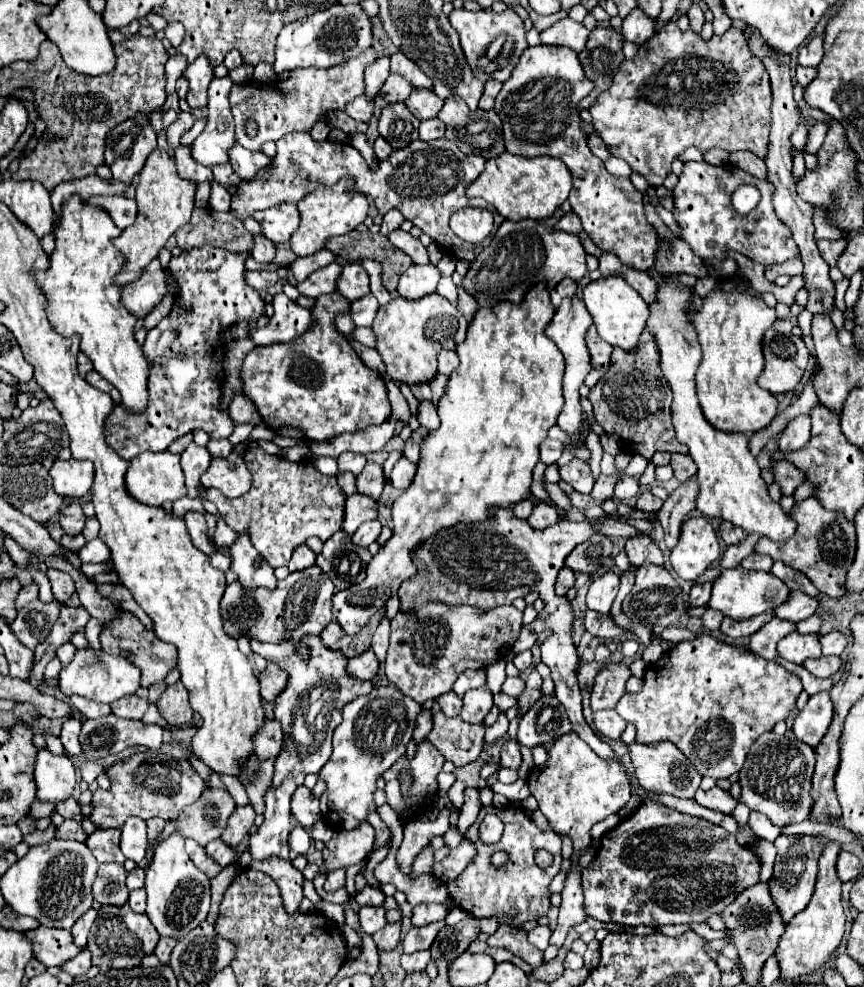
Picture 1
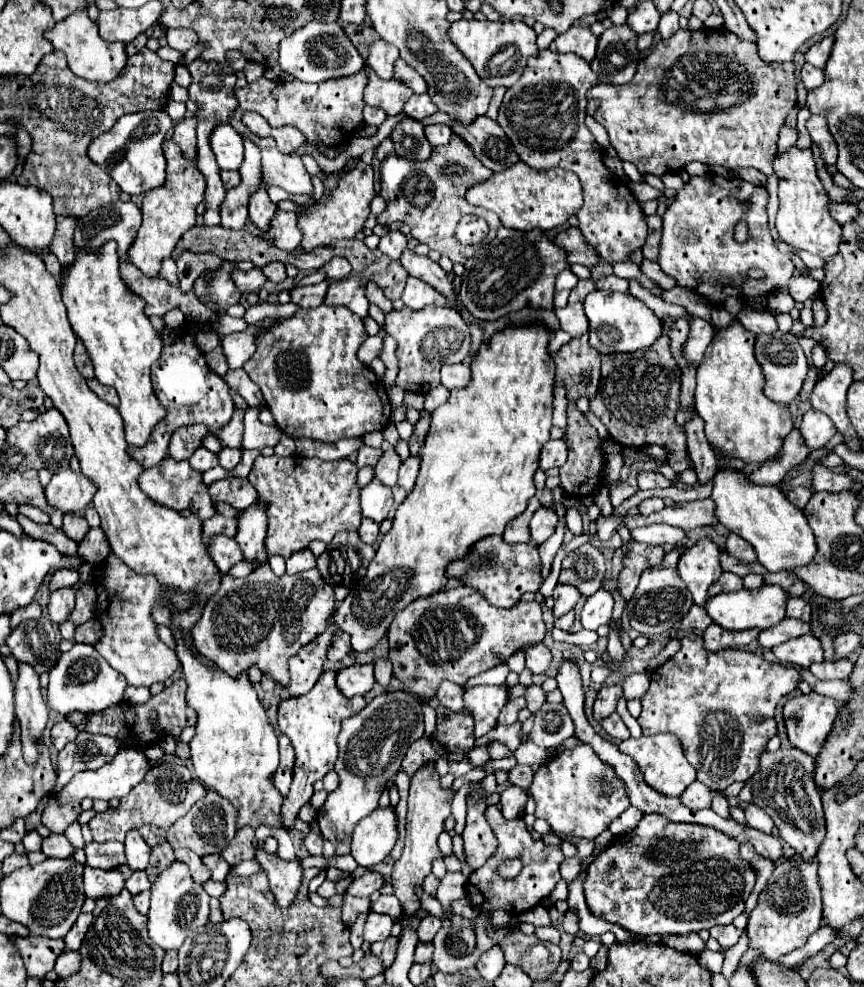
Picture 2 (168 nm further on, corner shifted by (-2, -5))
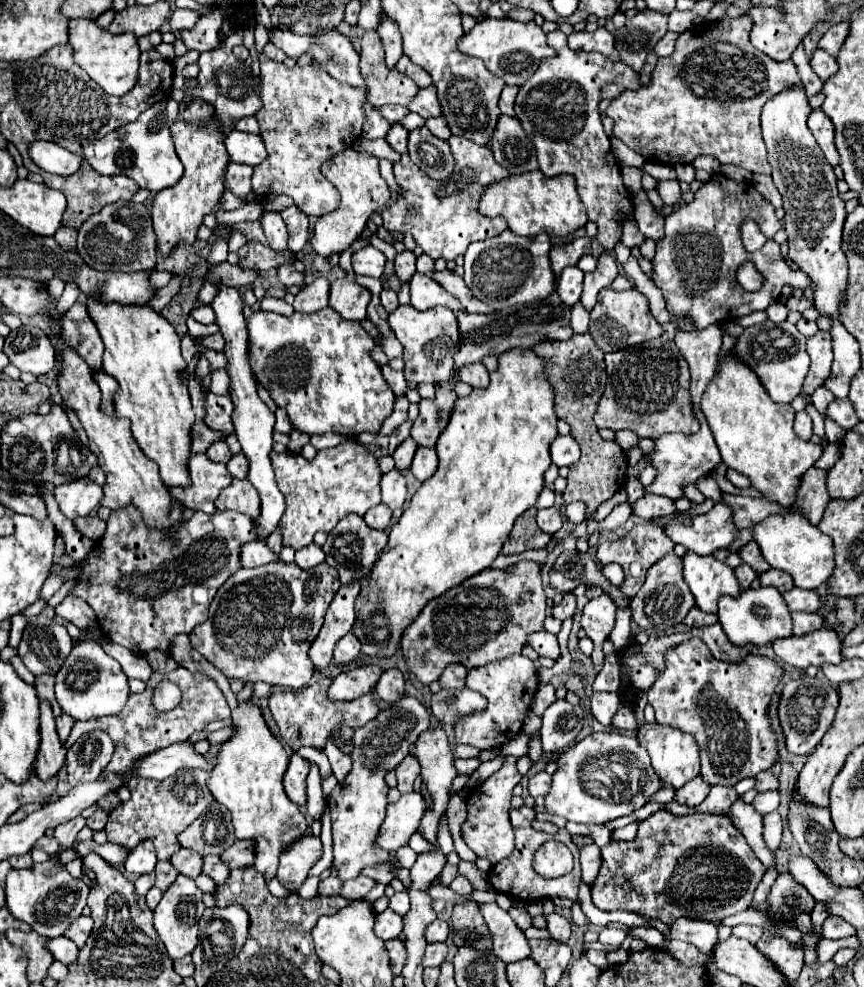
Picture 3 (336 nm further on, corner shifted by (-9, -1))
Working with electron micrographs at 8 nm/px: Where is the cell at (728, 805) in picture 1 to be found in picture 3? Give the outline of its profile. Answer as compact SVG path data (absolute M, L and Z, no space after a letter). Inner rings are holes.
M696 777L678 789L674 799L680 805L700 805L708 797L708 793L710 793L710 785L702 777Z

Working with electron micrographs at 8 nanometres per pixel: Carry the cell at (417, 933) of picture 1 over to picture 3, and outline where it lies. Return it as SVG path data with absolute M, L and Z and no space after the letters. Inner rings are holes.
M430 943L426 947L426 953L424 953L424 959L422 959L422 965L424 967L440 967L442 961L446 959L446 943Z

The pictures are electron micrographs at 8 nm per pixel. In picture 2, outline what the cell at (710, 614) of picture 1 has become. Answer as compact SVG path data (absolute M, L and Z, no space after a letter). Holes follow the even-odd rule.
M693 605L689 613L683 617L683 629L693 629L695 633L703 633L711 625L711 617L699 605Z

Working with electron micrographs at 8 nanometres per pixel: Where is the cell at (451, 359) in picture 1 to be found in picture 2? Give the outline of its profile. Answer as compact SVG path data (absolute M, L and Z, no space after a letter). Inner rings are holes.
M455 363L455 365L443 365L441 367L441 383L449 389L455 387L467 387L471 381L471 369L467 363Z

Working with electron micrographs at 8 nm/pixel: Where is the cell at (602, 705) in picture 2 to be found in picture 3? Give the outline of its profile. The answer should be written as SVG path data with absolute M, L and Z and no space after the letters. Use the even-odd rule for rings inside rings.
M594 693L592 695L592 715L602 723L602 725L610 725L614 713L620 707L620 695L618 693Z

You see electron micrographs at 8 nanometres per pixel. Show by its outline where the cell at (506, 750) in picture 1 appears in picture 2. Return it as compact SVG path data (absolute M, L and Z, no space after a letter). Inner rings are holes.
M515 765L515 767L509 771L509 781L511 781L515 787L521 787L523 791L529 791L531 779L533 779L533 769L531 769L529 765Z

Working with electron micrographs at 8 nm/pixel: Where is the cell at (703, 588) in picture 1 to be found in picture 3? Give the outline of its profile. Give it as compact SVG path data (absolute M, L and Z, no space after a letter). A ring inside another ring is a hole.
M746 563L738 565L738 567L734 569L734 573L736 573L736 579L738 579L738 583L740 583L740 589L748 589L750 583L756 579L756 571L754 571L750 565L746 565Z

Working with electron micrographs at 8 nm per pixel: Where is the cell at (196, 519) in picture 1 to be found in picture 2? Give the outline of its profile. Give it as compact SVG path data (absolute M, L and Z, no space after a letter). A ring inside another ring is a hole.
M217 535L211 543L211 559L219 567L219 571L225 575L235 563L243 561L243 553L239 551L239 543L235 543L235 539Z

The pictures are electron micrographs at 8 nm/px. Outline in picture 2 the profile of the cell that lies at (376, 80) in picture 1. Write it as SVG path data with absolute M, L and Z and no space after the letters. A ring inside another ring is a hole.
M383 39L369 45L369 57L367 65L381 77L381 79L393 79L393 63L399 57L399 49Z

